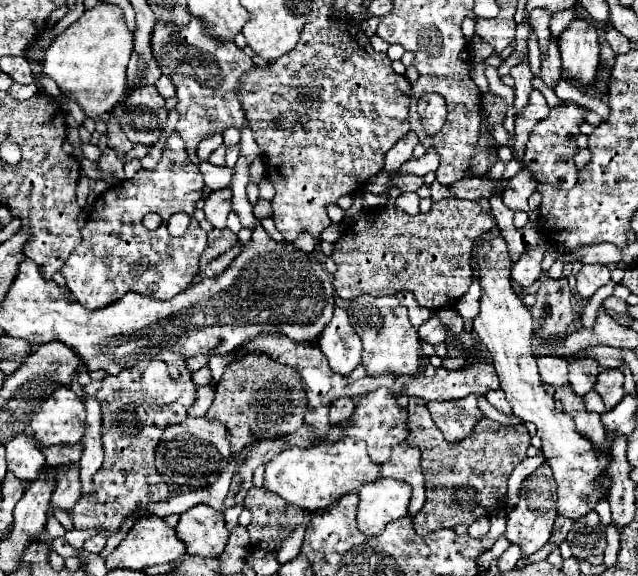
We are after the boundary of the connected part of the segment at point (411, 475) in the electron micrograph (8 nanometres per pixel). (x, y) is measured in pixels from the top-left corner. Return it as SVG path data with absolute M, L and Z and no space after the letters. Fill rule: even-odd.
M403 442L403 444L393 446L393 454L389 462L381 466L383 476L391 476L391 478L411 484L413 494L409 502L409 516L419 514L421 506L425 504L425 480L421 474L419 458L421 458L421 452L417 450L417 446L409 446Z

